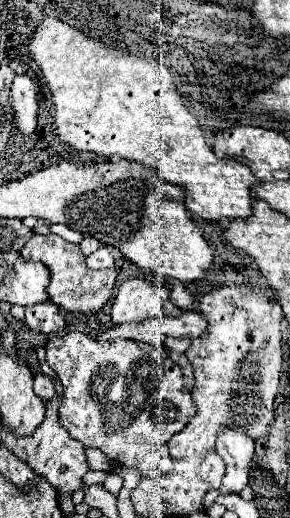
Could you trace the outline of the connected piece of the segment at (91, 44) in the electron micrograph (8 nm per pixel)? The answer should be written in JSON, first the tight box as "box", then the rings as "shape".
{"box":[29,17,261,221],"shape":[[[45,17],[33,31],[29,39],[29,53],[39,65],[43,77],[57,77],[45,79],[45,83],[51,89],[55,105],[55,127],[61,141],[75,147],[77,151],[93,151],[109,159],[123,157],[157,169],[165,181],[177,183],[185,189],[185,207],[205,221],[237,217],[247,219],[251,215],[251,187],[261,181],[251,173],[249,167],[241,167],[241,163],[235,163],[233,159],[215,157],[197,119],[183,105],[171,71],[161,63],[161,59],[129,55],[125,49],[103,45],[101,41],[83,35],[79,29],[51,17]]]}

